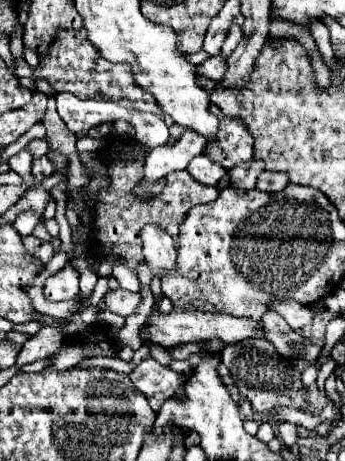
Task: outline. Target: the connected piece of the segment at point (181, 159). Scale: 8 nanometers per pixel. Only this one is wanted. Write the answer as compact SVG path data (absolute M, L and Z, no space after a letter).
M187 130L173 146L165 144L165 146L153 148L145 158L143 180L139 182L139 188L143 188L145 192L151 192L153 186L167 174L185 170L187 164L205 150L205 146L207 146L207 138L203 138L201 134L195 134L193 130Z

